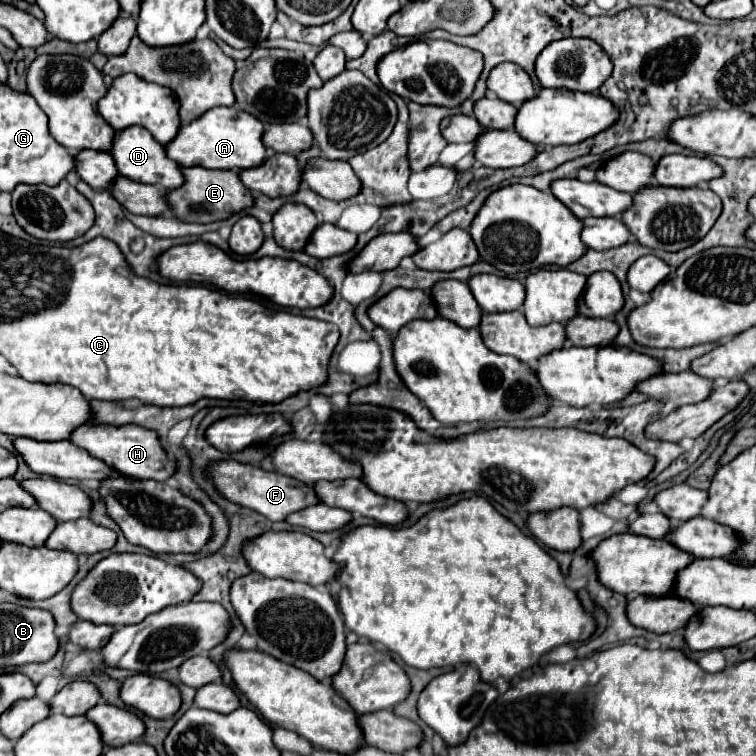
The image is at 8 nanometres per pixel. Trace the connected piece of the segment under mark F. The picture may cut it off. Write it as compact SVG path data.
M221 461L211 467L211 479L229 501L251 507L253 511L265 515L271 521L285 521L287 515L319 503L319 497L311 485L299 483L297 479L291 479L281 473L263 471L261 467L255 467L255 465L243 465L237 461Z

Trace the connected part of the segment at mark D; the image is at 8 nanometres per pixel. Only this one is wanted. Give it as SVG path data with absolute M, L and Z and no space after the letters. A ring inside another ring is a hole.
M131 127L131 131L119 131L119 143L115 143L115 151L111 151L111 155L119 167L119 173L137 183L149 183L165 191L173 191L181 187L185 181L179 163L169 159L165 147L157 143L149 131L143 131L143 127Z

